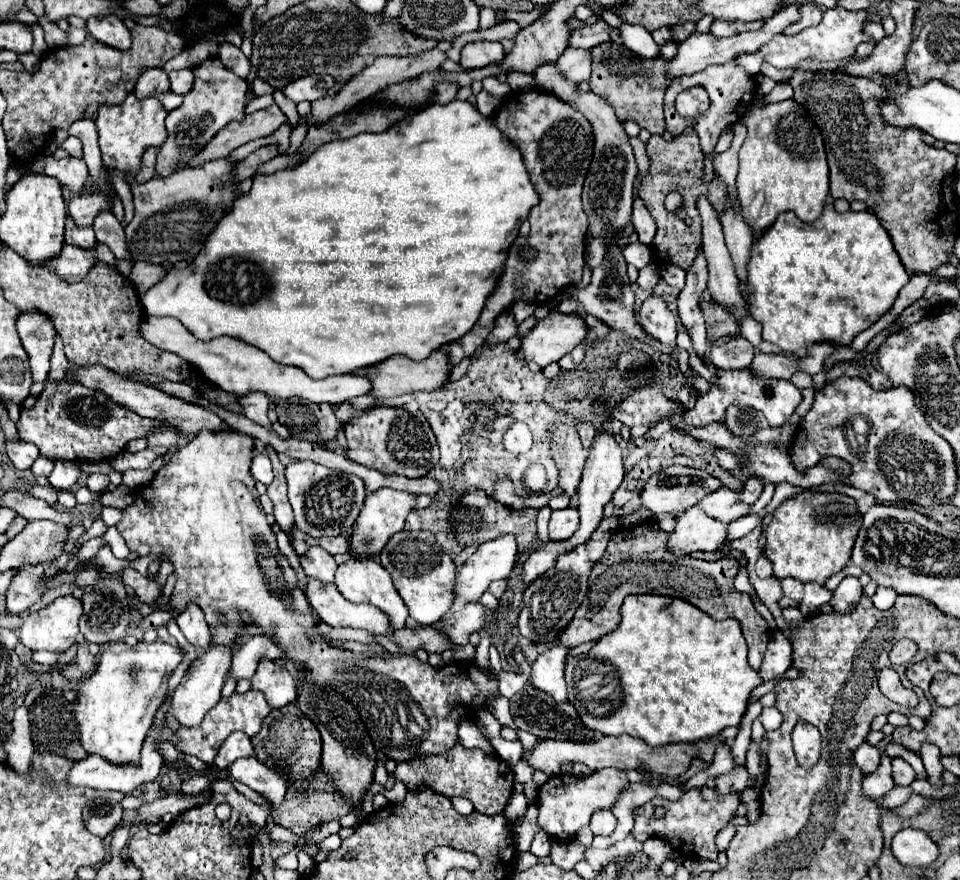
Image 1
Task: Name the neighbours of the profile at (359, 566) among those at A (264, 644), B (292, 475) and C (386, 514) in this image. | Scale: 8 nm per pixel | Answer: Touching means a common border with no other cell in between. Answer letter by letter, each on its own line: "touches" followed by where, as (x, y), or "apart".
A: apart
B: apart
C: touches (365, 558)

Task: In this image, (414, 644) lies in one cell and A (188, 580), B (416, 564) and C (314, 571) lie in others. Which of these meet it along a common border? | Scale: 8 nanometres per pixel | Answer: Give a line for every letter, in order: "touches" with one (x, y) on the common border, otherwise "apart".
A: touches (408, 655)
B: touches (425, 625)
C: apart

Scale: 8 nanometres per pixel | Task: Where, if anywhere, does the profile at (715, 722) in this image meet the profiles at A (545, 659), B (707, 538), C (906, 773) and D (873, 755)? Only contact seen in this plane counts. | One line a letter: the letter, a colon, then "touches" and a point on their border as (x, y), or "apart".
A: touches (564, 679)
B: apart
C: apart
D: apart

